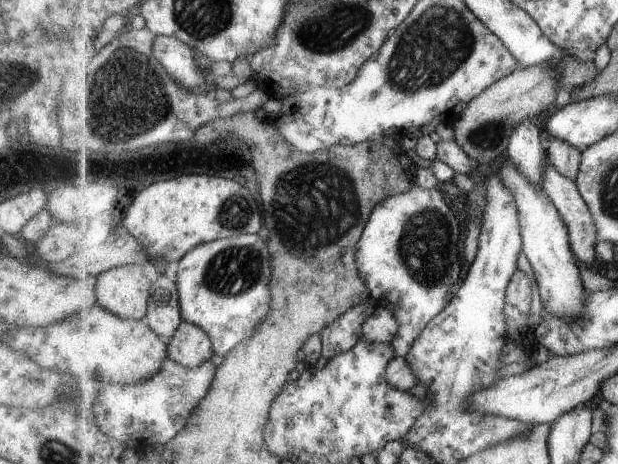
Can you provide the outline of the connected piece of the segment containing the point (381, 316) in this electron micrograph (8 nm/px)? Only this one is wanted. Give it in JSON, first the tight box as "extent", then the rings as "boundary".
{"extent":[360,306,399,343],"boundary":[[[378,306],[373,315],[361,327],[363,335],[360,341],[367,343],[391,343],[399,331],[399,319],[393,315],[391,309]]]}

